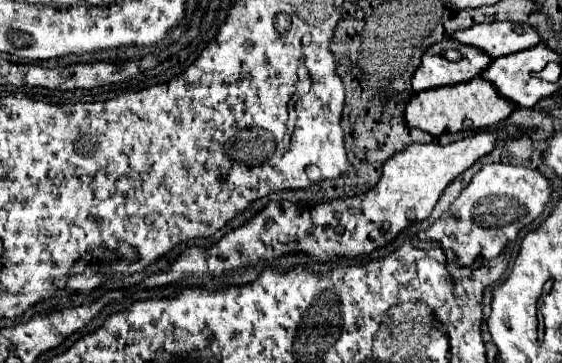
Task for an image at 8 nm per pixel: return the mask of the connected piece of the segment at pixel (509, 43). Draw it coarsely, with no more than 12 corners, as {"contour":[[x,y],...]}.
{"contour":[[481,23],[451,39],[481,49],[491,59],[539,43],[525,23]]}

